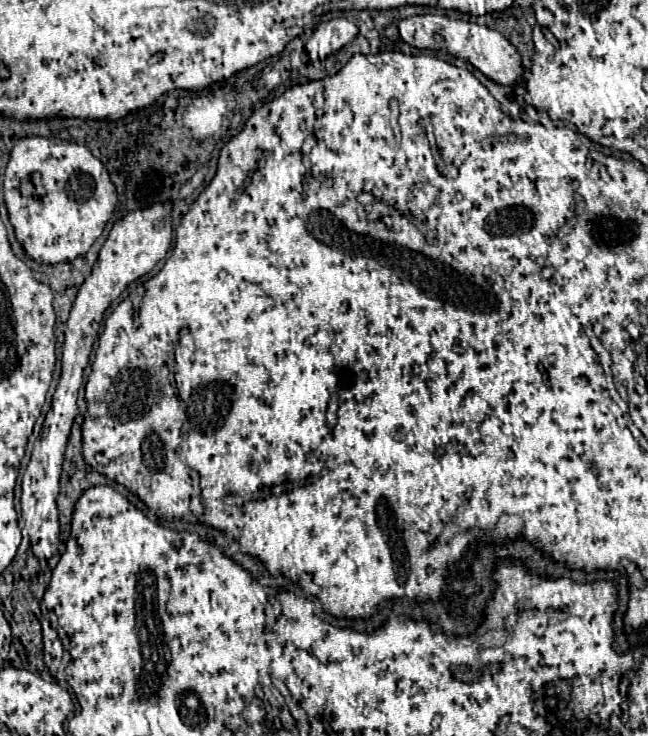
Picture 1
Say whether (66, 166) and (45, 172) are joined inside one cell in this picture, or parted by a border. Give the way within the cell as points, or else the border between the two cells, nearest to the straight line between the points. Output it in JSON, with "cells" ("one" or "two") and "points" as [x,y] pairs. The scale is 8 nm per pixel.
{"cells":"one","points":[[65,165]]}

